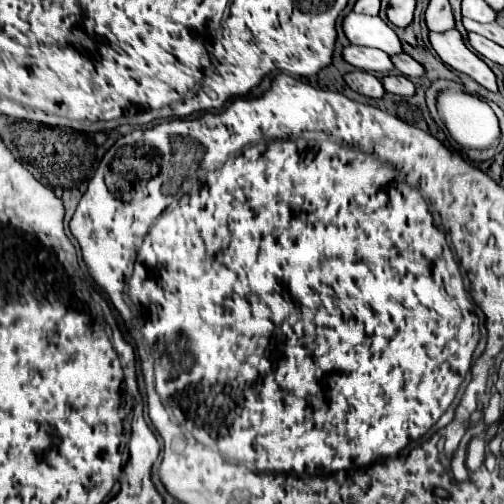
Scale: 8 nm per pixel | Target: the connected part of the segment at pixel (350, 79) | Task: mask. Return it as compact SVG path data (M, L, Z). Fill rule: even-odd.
M363 70L349 72L345 76L345 82L355 92L359 92L359 94L363 94L367 98L383 98L383 94L385 94L385 88L383 88L381 80L375 74L369 74L369 72L363 72Z

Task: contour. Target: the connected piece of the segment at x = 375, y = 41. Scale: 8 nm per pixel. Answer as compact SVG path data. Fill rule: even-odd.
M351 12L343 20L343 30L345 30L347 38L351 40L351 44L379 48L391 56L403 52L399 36L379 16L363 16L363 14Z

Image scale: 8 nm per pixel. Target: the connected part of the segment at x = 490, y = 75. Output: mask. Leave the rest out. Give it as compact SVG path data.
M449 30L449 32L431 32L429 34L431 46L439 54L439 58L449 64L453 70L471 76L477 80L481 86L485 86L491 92L497 92L497 76L495 72L473 52L467 48L465 38L459 30Z

